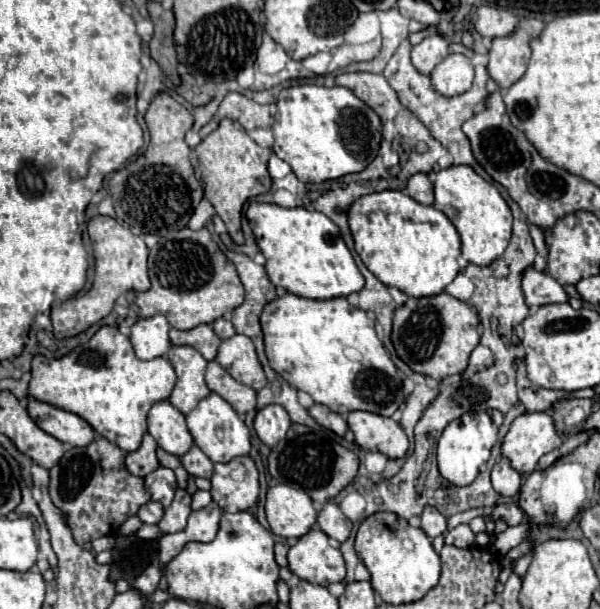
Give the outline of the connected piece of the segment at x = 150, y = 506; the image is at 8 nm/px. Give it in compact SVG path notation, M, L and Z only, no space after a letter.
M149 501L149 503L145 503L145 505L139 507L137 517L143 523L159 523L161 517L163 517L163 507L159 503L155 503L155 501Z

